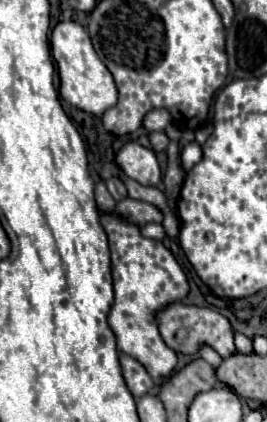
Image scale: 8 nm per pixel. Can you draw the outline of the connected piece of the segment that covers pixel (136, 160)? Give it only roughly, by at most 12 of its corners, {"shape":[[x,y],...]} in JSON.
{"shape":[[126,142],[116,164],[142,186],[162,180],[156,154]]}

